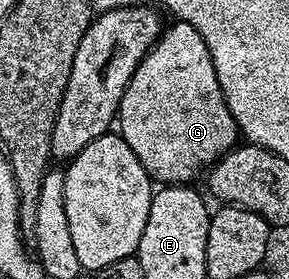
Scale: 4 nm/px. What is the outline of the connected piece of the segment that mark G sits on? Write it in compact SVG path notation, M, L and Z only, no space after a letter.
M177 20L163 30L148 54L138 63L126 91L122 95L118 114L118 132L130 143L130 151L138 155L138 163L146 167L148 176L161 186L183 185L216 164L224 154L234 148L238 141L236 120L230 115L230 107L226 107L226 99L222 95L222 87L218 87L218 75L214 71L214 59L210 59L210 51L190 27L190 23Z

